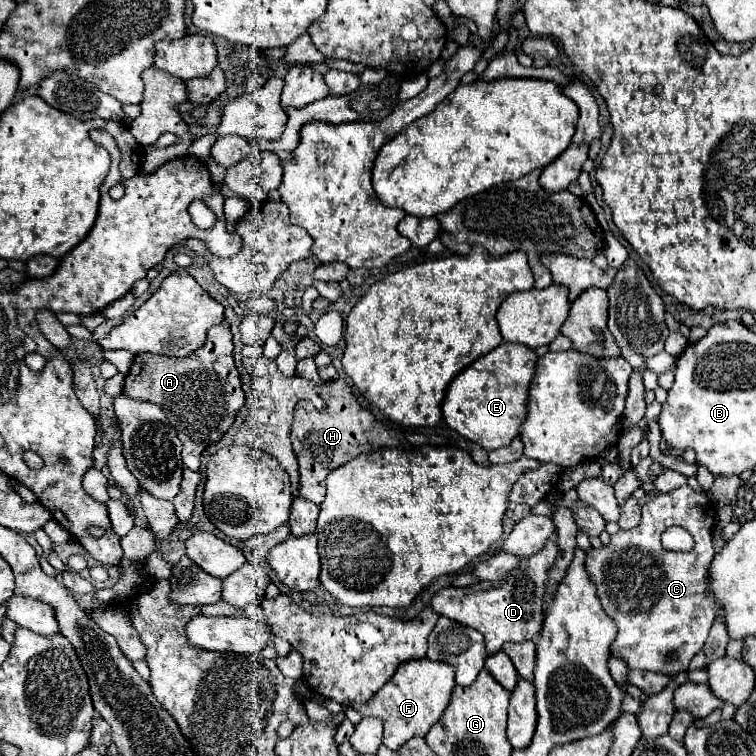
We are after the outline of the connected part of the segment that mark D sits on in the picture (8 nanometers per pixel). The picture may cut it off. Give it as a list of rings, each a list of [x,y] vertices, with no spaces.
[[[547,546],[539,550],[535,556],[525,558],[525,568],[513,570],[503,582],[499,582],[489,590],[481,590],[475,586],[443,588],[433,596],[431,608],[437,614],[443,614],[455,622],[479,630],[485,636],[485,648],[489,654],[499,652],[505,642],[533,640],[535,636],[539,636],[543,626],[545,582],[547,582],[547,572],[551,570],[557,556],[559,556],[557,546]]]

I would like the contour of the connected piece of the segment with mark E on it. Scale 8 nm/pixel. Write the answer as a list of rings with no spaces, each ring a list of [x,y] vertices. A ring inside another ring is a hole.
[[[501,342],[495,350],[487,352],[453,378],[443,400],[445,422],[485,450],[507,446],[515,436],[519,436],[519,428],[527,418],[529,386],[535,376],[537,360],[535,350],[521,344]],[[491,376],[495,382],[489,382]]]

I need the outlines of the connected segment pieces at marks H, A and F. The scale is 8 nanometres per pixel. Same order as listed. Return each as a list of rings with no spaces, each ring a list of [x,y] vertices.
[[[343,378],[325,382],[325,384],[317,384],[317,388],[323,388],[323,398],[329,404],[327,412],[319,412],[313,408],[311,402],[301,400],[295,406],[295,420],[291,426],[291,446],[293,452],[297,456],[297,464],[299,464],[299,496],[303,500],[321,504],[325,500],[325,478],[331,470],[339,468],[341,464],[349,462],[351,458],[365,454],[365,452],[373,452],[375,446],[373,442],[377,442],[377,448],[383,446],[395,446],[399,448],[405,442],[405,448],[411,448],[411,444],[407,442],[403,430],[397,430],[395,426],[385,426],[381,424],[383,420],[375,418],[371,412],[367,412],[357,398],[353,396],[349,384]]]
[[[229,320],[213,326],[207,332],[205,344],[185,358],[157,354],[135,356],[125,378],[123,394],[135,400],[155,402],[163,408],[169,422],[179,432],[179,440],[183,442],[183,464],[197,472],[201,452],[221,440],[245,404],[239,372],[233,364],[233,336],[229,330]]]
[[[429,658],[409,660],[397,668],[389,684],[385,684],[377,694],[363,706],[355,706],[361,716],[377,716],[383,720],[385,736],[383,744],[391,750],[399,750],[409,738],[425,738],[429,728],[441,718],[443,710],[449,706],[455,688],[453,668],[445,662],[433,662]]]

